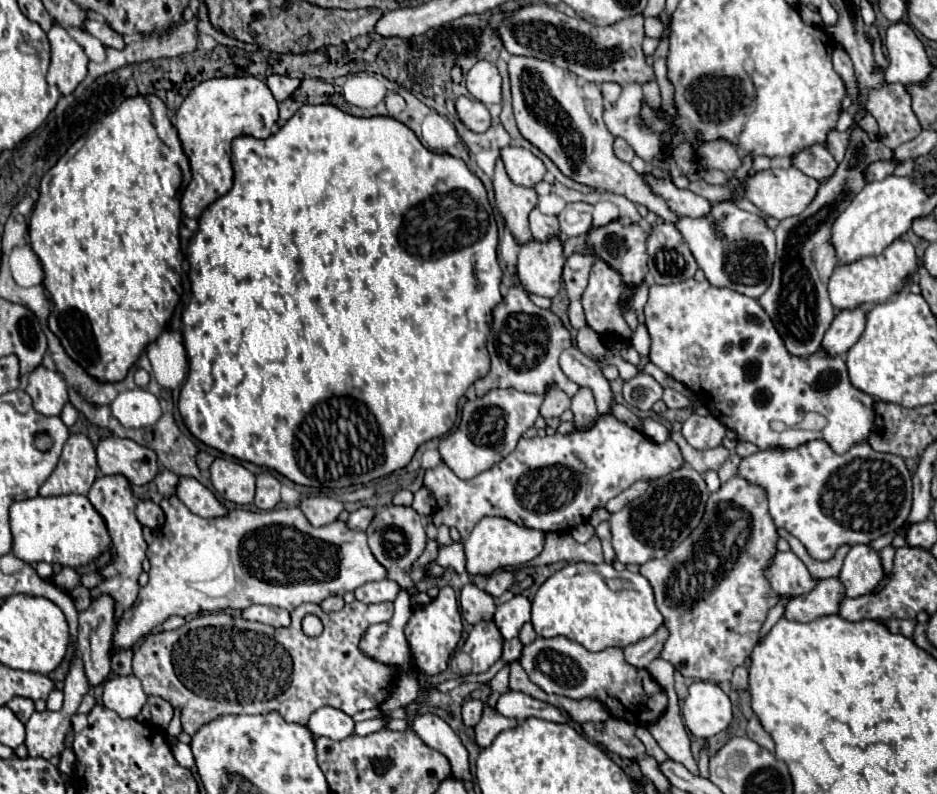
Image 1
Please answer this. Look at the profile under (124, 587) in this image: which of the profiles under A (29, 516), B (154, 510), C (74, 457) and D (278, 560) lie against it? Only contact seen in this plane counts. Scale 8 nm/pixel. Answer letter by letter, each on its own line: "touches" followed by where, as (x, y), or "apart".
A: touches (102, 517)
B: touches (136, 516)
C: touches (92, 484)
D: touches (130, 606)

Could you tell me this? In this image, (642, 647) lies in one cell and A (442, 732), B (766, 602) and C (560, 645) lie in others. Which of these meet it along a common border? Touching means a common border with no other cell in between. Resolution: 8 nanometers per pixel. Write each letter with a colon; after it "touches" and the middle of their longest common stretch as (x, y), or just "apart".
A: apart
B: touches (666, 638)
C: touches (630, 662)

